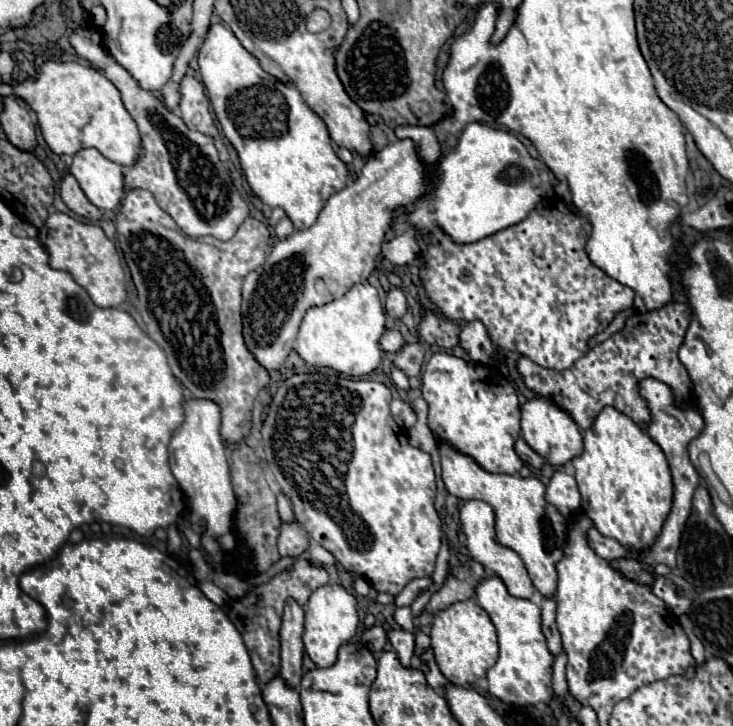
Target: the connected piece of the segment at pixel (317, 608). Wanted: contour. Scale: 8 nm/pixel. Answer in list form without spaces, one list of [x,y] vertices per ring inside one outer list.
[[[328,583],[318,587],[306,605],[306,621],[304,621],[304,647],[310,659],[318,667],[330,667],[336,663],[336,655],[340,645],[348,643],[358,631],[358,611],[356,599],[338,583]]]

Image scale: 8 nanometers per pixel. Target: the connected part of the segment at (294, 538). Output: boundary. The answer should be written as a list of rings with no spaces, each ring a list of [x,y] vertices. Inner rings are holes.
[[[282,523],[280,529],[280,537],[278,537],[278,551],[280,555],[290,555],[290,557],[298,557],[300,553],[304,553],[310,545],[310,537],[308,533],[302,529],[302,525],[294,523],[294,525],[286,525]]]

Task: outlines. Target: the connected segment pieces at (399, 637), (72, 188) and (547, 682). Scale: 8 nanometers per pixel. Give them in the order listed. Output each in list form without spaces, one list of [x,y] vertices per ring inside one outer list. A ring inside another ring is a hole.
[[[388,629],[386,635],[388,635],[390,645],[398,653],[400,663],[404,667],[408,667],[412,663],[412,657],[414,657],[414,633],[408,633],[404,629]]]
[[[66,173],[66,175],[62,177],[62,181],[60,181],[60,197],[62,197],[62,201],[64,201],[76,215],[86,217],[86,219],[92,219],[92,221],[102,219],[100,211],[86,199],[86,195],[84,195],[84,191],[80,189],[78,181],[76,181],[70,173]]]
[[[490,575],[476,587],[476,601],[490,615],[498,629],[500,657],[494,667],[488,669],[488,691],[504,703],[534,707],[538,703],[550,703],[554,697],[552,689],[552,663],[554,655],[546,647],[546,637],[542,633],[540,607],[530,599],[516,599],[508,593],[502,579]]]

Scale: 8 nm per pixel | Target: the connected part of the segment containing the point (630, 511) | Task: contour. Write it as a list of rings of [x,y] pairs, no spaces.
[[[604,407],[598,413],[594,425],[582,431],[582,437],[584,437],[584,451],[582,455],[572,459],[572,465],[576,469],[576,481],[582,493],[584,513],[594,521],[594,527],[604,537],[614,537],[622,545],[632,547],[634,551],[646,549],[658,537],[672,507],[674,489],[664,451],[656,441],[650,439],[650,435],[642,427],[638,427],[628,415],[616,411],[614,407]]]

